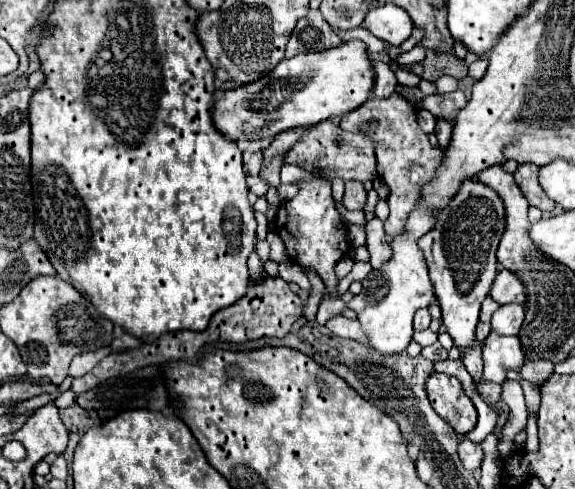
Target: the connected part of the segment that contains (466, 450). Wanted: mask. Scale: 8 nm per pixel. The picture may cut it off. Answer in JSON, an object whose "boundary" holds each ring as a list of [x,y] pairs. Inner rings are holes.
{"boundary":[[[461,440],[457,452],[459,452],[459,458],[467,470],[471,470],[471,472],[479,470],[479,466],[483,462],[483,450],[479,444],[475,444],[471,440]]]}

